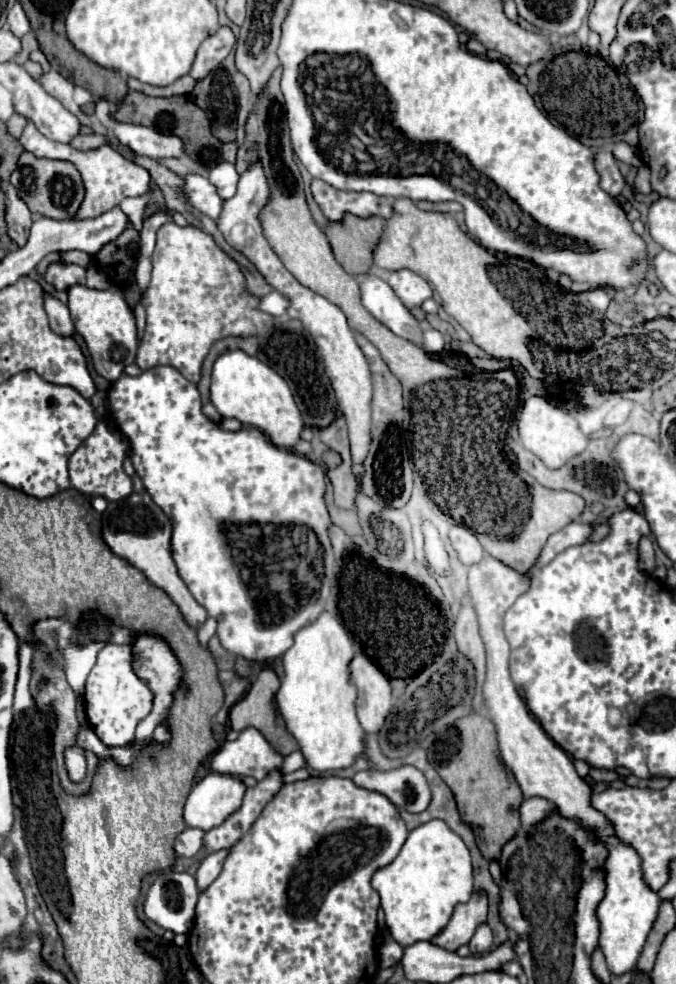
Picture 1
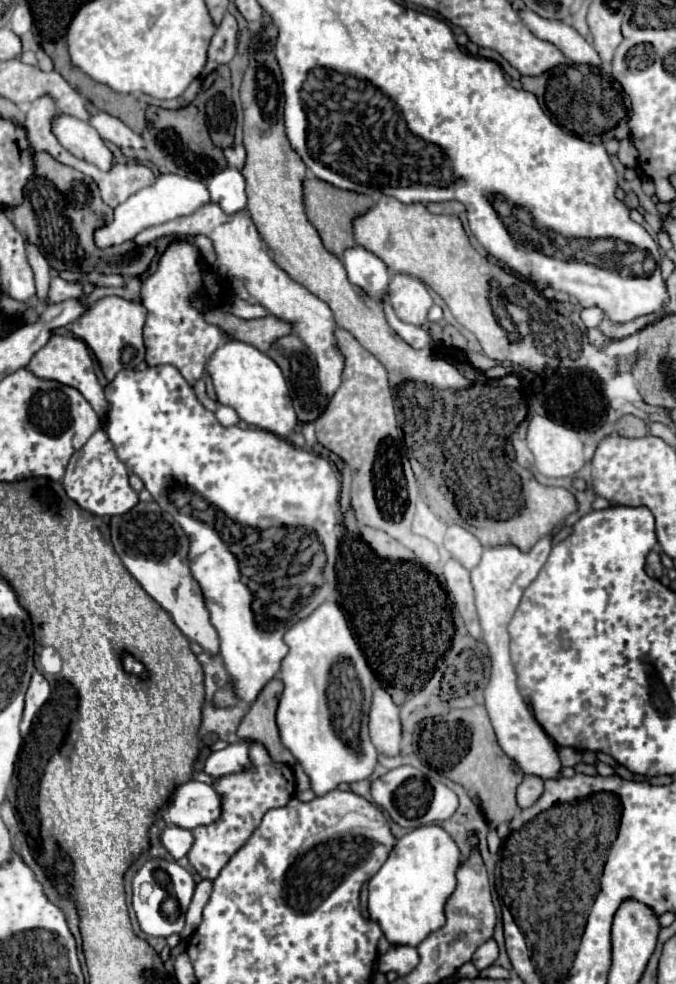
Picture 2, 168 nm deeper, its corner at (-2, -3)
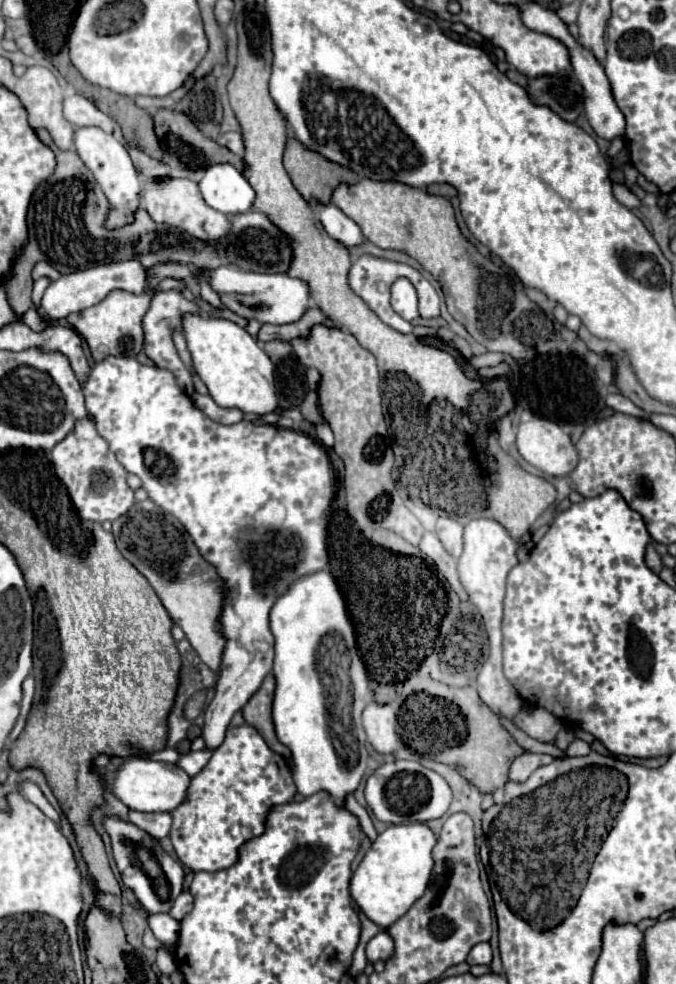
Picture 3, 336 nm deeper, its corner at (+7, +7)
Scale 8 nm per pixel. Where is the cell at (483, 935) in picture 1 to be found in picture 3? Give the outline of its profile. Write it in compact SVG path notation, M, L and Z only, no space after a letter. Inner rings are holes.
M477 943L477 947L471 949L467 955L469 965L491 965L491 945L489 943Z

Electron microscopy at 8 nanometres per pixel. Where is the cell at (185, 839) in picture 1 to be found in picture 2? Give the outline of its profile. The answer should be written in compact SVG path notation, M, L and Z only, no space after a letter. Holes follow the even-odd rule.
M168 825L162 831L162 845L168 849L168 853L174 859L186 857L190 847L192 847L192 843L194 843L194 835L188 829L182 829L182 827L176 827L176 825Z

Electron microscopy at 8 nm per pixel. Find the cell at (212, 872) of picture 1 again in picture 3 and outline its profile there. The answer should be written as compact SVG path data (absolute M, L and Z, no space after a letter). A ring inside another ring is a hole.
M181 893L181 895L175 899L175 903L173 903L169 915L171 915L173 919L181 921L191 909L193 909L193 897L191 897L189 893Z

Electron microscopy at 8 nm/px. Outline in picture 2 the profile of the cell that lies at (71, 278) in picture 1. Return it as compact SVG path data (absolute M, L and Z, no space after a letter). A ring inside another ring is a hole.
M54 277L52 283L50 283L50 301L48 301L48 305L78 297L82 293L82 287L84 285L80 281L64 281L62 277Z

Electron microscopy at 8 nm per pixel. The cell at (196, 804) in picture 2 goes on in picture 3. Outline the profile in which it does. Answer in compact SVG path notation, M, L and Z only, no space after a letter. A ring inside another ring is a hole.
M97 755L93 761L93 767L99 771L99 779L103 781L105 789L111 791L117 799L121 799L129 809L135 811L173 811L185 797L185 791L189 787L189 775L181 771L177 765L161 763L143 759L137 755L129 757L115 757L115 755Z

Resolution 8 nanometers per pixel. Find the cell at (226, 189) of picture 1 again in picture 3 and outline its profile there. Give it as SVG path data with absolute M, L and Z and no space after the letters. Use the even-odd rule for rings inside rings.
M229 163L213 165L199 181L199 189L209 207L221 213L247 213L253 209L255 191L241 171Z

